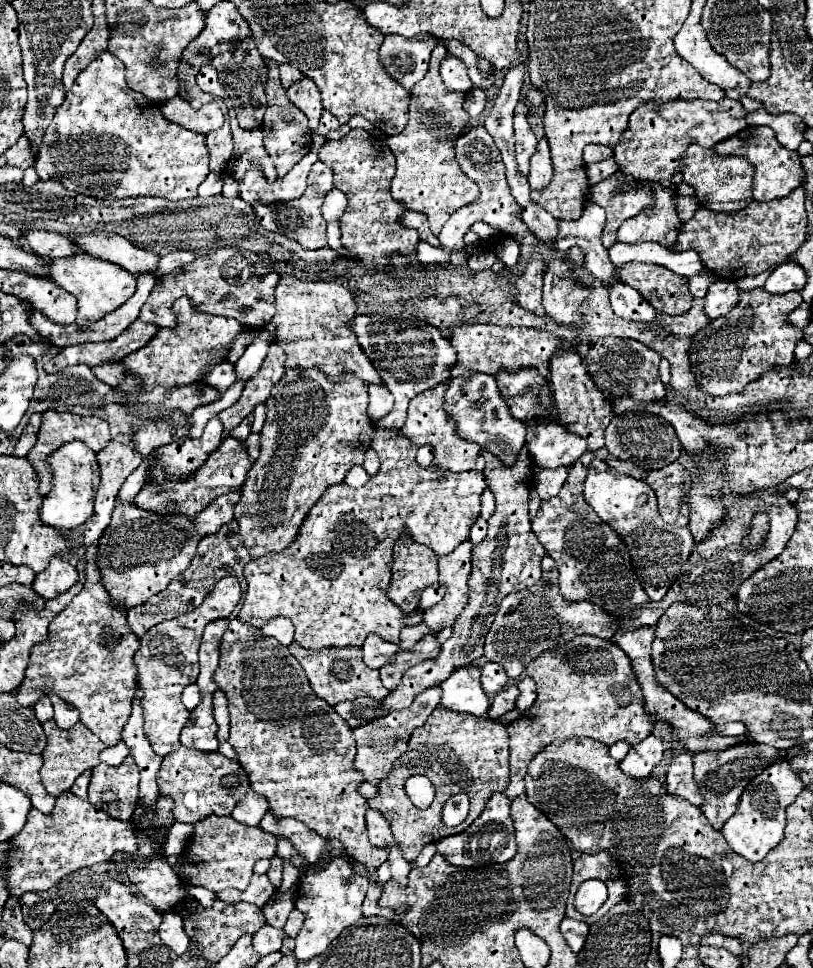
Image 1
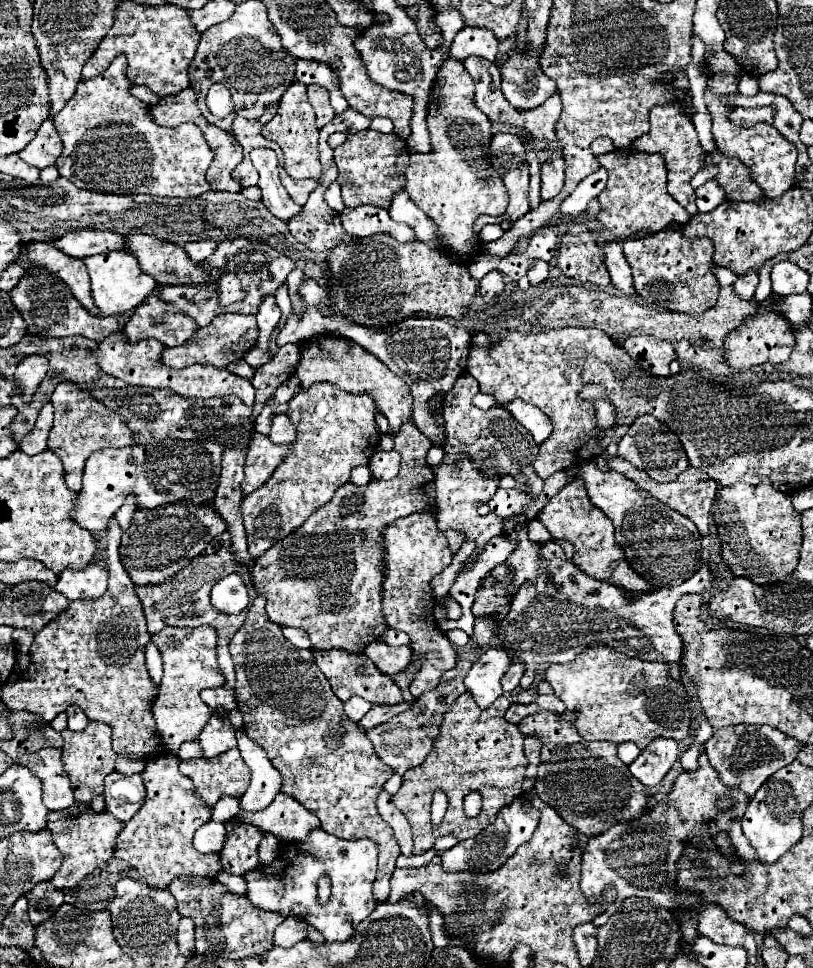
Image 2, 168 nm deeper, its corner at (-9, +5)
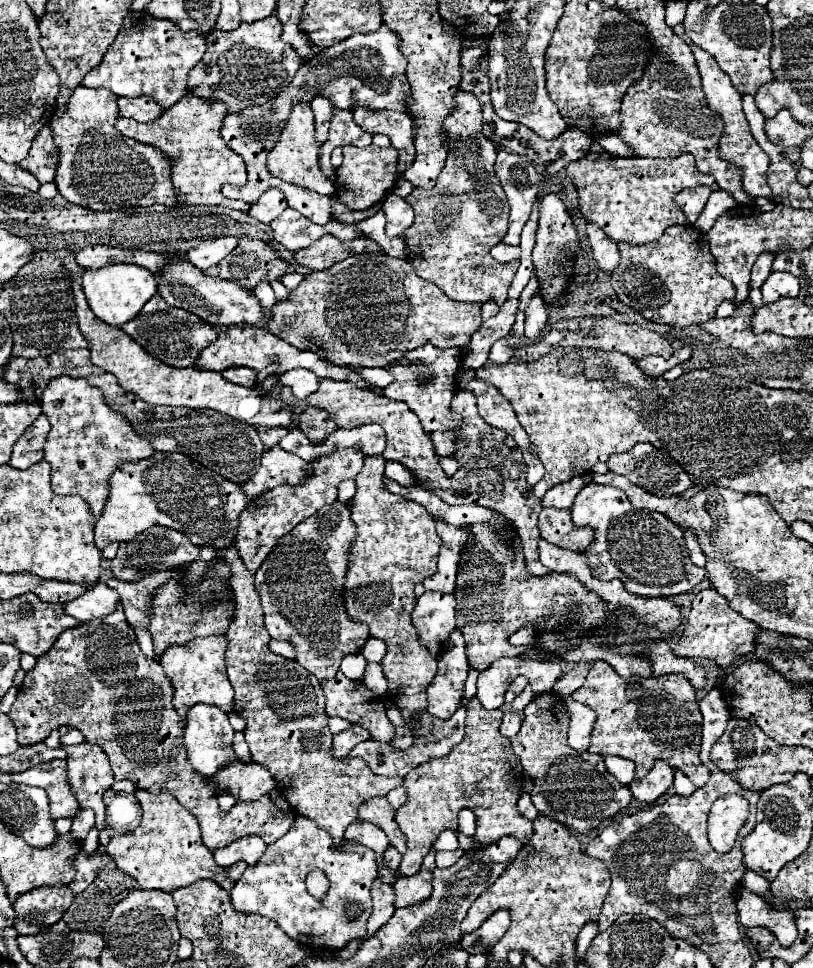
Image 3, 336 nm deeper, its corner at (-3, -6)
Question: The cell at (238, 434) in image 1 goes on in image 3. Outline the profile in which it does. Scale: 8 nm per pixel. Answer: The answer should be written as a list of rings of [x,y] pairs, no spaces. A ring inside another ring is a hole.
[[[258,426],[256,430],[258,430],[260,440],[262,440],[262,444],[264,444],[264,448],[266,448],[266,450],[268,450],[268,448],[272,448],[272,446],[276,446],[276,444],[280,442],[280,438],[284,438],[284,436],[288,434],[288,430],[286,430],[286,428],[282,428],[282,426],[276,426],[276,428]]]

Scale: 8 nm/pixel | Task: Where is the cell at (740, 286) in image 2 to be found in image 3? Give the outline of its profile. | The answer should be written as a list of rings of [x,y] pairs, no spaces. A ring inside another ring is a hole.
[[[768,252],[764,256],[758,256],[758,260],[752,266],[752,276],[750,276],[750,290],[752,288],[760,288],[766,280],[766,276],[770,274],[770,266],[772,266],[774,256],[768,256]]]

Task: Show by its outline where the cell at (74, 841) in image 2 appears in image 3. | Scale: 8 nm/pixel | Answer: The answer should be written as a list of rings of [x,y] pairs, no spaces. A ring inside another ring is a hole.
[[[80,846],[76,858],[72,860],[72,868],[76,870],[76,876],[74,876],[74,880],[68,884],[68,888],[70,888],[74,894],[86,890],[86,888],[94,882],[100,864],[102,864],[102,856],[100,856],[100,852],[86,854],[86,852],[82,850],[82,846]]]

